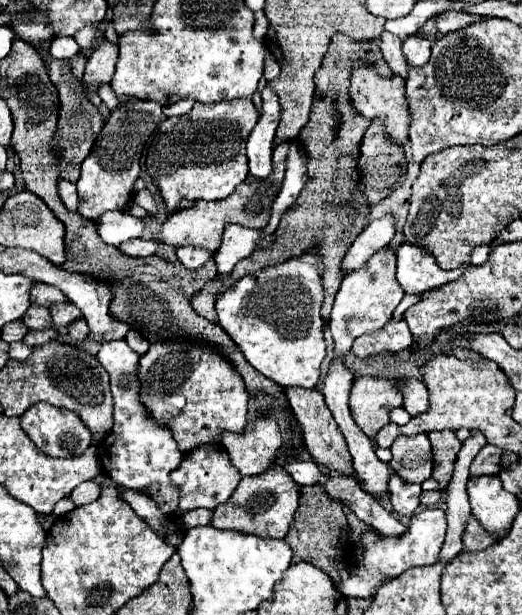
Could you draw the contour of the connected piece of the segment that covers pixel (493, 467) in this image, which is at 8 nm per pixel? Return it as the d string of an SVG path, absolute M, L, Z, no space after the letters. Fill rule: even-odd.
M484 445L482 451L476 455L476 459L472 461L470 467L470 477L478 477L478 475L498 475L500 473L500 455L502 451L498 447L492 445Z

